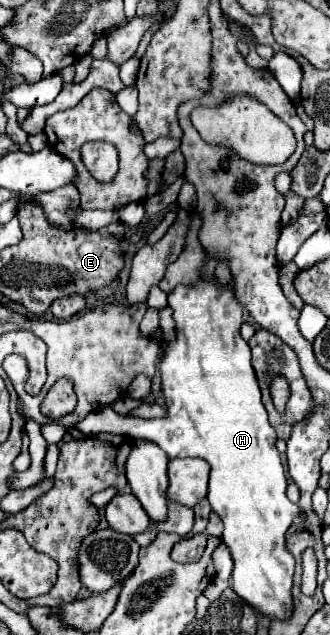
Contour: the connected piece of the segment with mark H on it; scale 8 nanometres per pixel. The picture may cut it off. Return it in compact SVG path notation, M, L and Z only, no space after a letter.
M200 279L200 283L194 283L192 287L176 287L176 291L170 291L168 295L168 305L172 307L172 319L174 319L174 325L176 325L176 339L166 343L164 345L164 355L160 359L160 377L162 377L162 395L164 395L164 403L166 403L166 415L162 419L136 419L136 417L124 417L124 415L118 415L112 407L102 407L100 411L92 411L86 415L86 419L82 419L80 423L72 425L72 427L64 427L62 423L50 423L50 425L44 425L42 427L42 435L48 443L60 443L68 433L70 429L76 429L80 431L84 437L86 435L98 435L100 431L116 431L116 435L128 435L132 439L152 439L156 445L160 445L170 459L174 457L200 457L204 461L208 461L210 465L210 487L208 487L208 501L212 505L212 509L222 517L224 521L224 533L222 533L222 541L224 545L230 549L232 553L232 559L234 559L234 571L232 571L232 589L244 599L248 601L258 613L266 615L266 617L272 617L272 619L286 619L292 615L292 595L290 595L290 589L292 589L292 575L294 575L294 557L284 549L284 533L286 529L294 523L296 515L300 515L300 505L292 503L288 497L286 497L286 475L284 475L284 467L280 463L280 453L276 449L276 433L272 429L272 425L268 423L268 415L266 415L266 409L260 401L260 389L258 389L258 381L256 381L256 373L252 369L252 363L250 363L250 347L248 343L240 337L240 325L242 325L242 305L240 301L236 299L236 293L234 293L234 283L230 285L220 285L214 281L204 281Z

